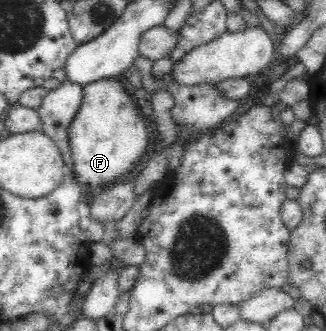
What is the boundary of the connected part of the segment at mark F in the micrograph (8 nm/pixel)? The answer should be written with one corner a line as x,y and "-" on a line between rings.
115,77
100,78
82,85
83,95
79,112
69,124
67,137
74,163
75,179
79,186
109,186
117,178
129,176
145,155
148,132
139,105
131,98
122,81

